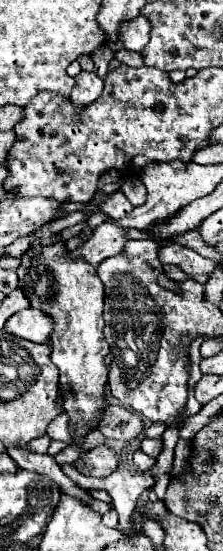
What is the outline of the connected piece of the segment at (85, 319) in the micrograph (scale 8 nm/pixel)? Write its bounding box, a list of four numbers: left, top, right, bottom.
[18,243,110,445]

